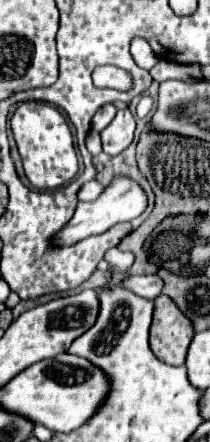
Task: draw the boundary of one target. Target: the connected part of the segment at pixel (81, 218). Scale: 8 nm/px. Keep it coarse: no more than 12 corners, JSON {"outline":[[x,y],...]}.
{"outline":[[114,177],[96,201],[78,203],[52,247],[68,247],[132,221],[146,195]]}

